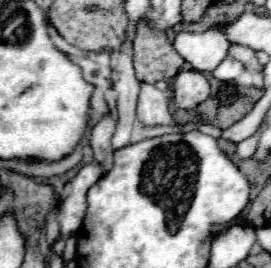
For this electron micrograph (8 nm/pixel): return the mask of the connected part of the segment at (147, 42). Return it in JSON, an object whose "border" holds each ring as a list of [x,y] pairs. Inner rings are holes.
{"border":[[[140,19],[134,39],[134,69],[138,81],[158,83],[172,79],[180,71],[184,59],[176,53],[164,33],[154,33],[146,19]]]}

